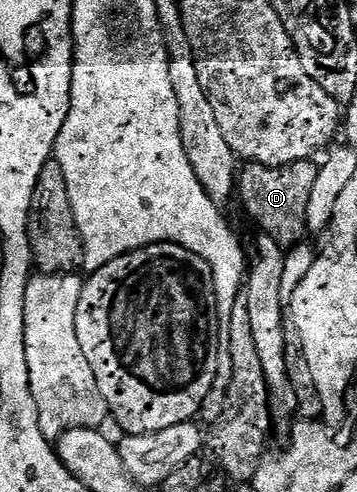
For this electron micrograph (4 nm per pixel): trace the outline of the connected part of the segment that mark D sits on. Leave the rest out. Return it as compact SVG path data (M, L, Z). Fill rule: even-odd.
M313 160L304 162L292 162L286 166L264 166L258 162L250 162L242 165L235 187L236 193L241 194L241 206L245 214L258 227L260 233L271 236L282 248L290 248L307 234L305 221L307 220L307 200L311 200L311 188L315 188L315 176L317 175L318 163Z

